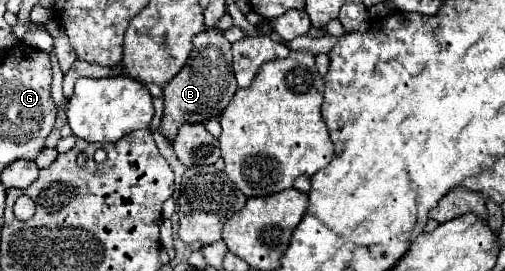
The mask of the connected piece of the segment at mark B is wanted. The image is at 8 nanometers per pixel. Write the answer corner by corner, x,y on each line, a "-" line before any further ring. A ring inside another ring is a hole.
204,30
194,40
194,48
184,68
164,86
164,118
158,132
172,144
182,124
204,124
210,116
220,116
236,92
230,42
220,30

